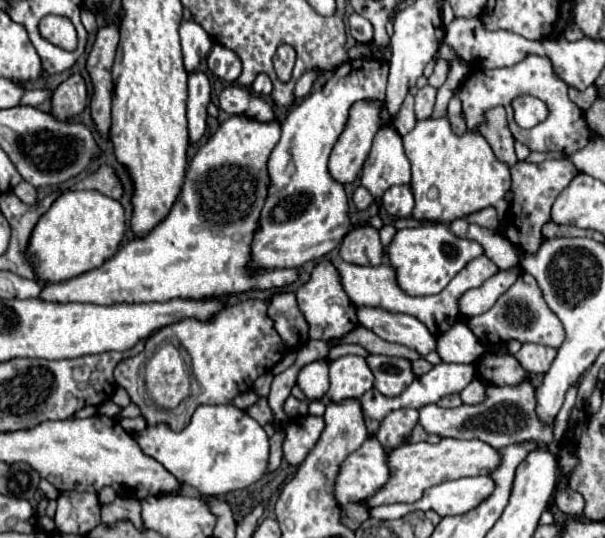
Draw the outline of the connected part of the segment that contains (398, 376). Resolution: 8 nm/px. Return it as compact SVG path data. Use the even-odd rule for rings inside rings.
M369 355L367 365L375 375L375 389L379 389L387 397L399 395L415 379L411 363L407 359Z

